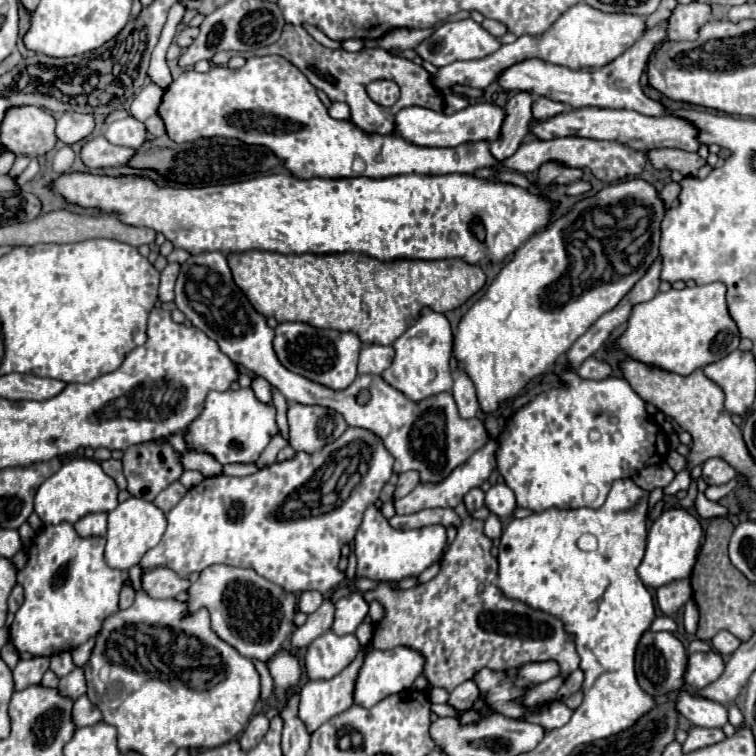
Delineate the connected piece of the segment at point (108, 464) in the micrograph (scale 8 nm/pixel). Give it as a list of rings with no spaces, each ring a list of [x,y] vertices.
[[[105,460],[105,462],[101,462],[101,466],[117,482],[119,490],[125,490],[127,488],[127,480],[125,480],[125,476],[121,472],[121,462],[119,460]]]

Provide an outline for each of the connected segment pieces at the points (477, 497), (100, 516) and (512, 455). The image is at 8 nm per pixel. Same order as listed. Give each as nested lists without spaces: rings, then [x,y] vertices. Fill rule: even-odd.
[[[473,488],[465,496],[465,506],[473,512],[473,510],[477,510],[477,508],[483,506],[483,500],[485,500],[485,492],[481,488]]]
[[[105,512],[87,514],[75,524],[75,530],[77,530],[79,536],[105,536],[105,532],[107,532],[107,514]]]
[[[555,362],[553,368],[559,372],[561,386],[539,394],[507,418],[495,452],[497,470],[505,478],[505,484],[513,488],[517,506],[529,508],[531,512],[547,508],[599,508],[615,480],[629,478],[643,466],[665,462],[669,452],[667,438],[651,420],[645,402],[633,392],[625,378],[583,380],[575,368],[563,372],[563,362]]]

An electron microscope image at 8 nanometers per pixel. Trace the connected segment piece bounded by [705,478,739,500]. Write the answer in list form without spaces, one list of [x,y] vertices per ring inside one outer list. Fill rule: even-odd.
[[[735,478],[727,484],[720,486],[709,486],[709,488],[705,490],[705,496],[707,496],[709,500],[721,500],[723,496],[727,496],[729,492],[732,492],[738,486],[738,484],[739,480]]]

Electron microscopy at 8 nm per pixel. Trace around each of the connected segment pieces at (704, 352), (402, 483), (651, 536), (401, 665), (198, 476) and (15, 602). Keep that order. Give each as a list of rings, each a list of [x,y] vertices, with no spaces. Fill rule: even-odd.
[[[713,282],[705,286],[691,286],[683,290],[659,292],[653,300],[637,304],[629,316],[627,332],[617,340],[623,352],[639,362],[675,372],[691,374],[711,362],[721,360],[739,346],[739,328],[727,312],[725,284]]]
[[[403,472],[403,474],[399,474],[395,498],[401,498],[401,496],[409,494],[417,484],[419,484],[419,472]]]
[[[683,508],[663,510],[661,516],[651,524],[651,530],[647,534],[645,556],[637,570],[643,584],[651,586],[651,588],[659,588],[673,580],[689,578],[691,568],[697,558],[697,552],[699,552],[699,546],[701,546],[701,538],[703,538],[703,528],[693,514],[689,514]]]
[[[393,648],[387,652],[381,650],[373,650],[367,654],[359,674],[357,674],[357,682],[355,682],[355,704],[371,708],[373,704],[377,704],[379,700],[391,696],[391,694],[399,694],[403,690],[409,690],[413,686],[413,682],[417,680],[417,676],[423,674],[423,656],[419,656],[419,652],[411,650],[411,648]]]
[[[186,471],[180,477],[180,482],[187,488],[192,488],[204,480],[204,476],[198,471]]]
[[[17,584],[15,588],[13,588],[13,592],[11,592],[11,596],[9,596],[9,612],[17,612],[19,610],[19,606],[23,604],[23,588]]]

